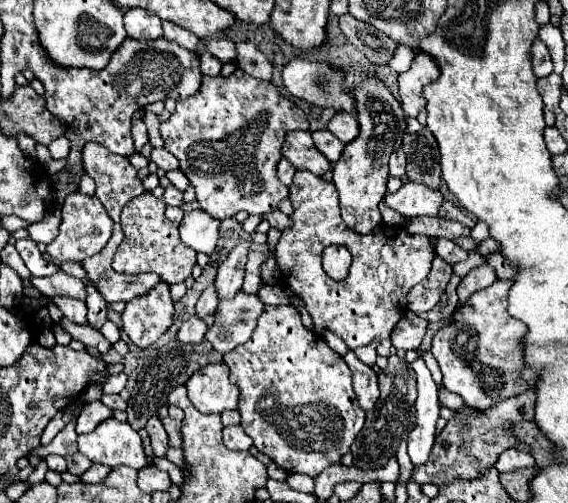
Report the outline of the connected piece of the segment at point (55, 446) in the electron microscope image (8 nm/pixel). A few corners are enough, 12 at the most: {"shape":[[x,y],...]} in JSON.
{"shape":[[76,409],[72,421],[45,446],[34,449],[29,456],[42,458],[49,454],[60,456],[78,452]]}

